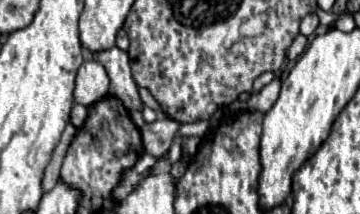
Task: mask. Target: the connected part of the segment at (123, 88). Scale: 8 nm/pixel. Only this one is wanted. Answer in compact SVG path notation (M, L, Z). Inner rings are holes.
M112 47L108 51L98 51L96 61L108 71L110 77L110 91L108 95L118 97L126 109L142 109L142 101L138 95L138 87L132 79L130 73L130 63L128 63L128 53Z

